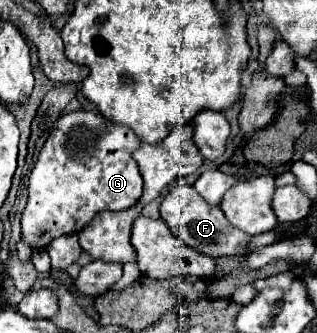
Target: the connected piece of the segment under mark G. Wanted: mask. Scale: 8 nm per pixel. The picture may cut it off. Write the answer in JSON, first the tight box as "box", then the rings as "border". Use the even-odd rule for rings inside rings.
{"box":[21,110,143,248],"border":[[[75,110],[63,114],[47,138],[31,174],[29,174],[29,200],[23,210],[21,226],[23,238],[31,248],[45,248],[53,238],[81,232],[97,212],[103,210],[125,210],[133,206],[141,198],[143,178],[137,170],[137,162],[133,160],[133,150],[137,150],[141,140],[137,134],[121,124],[109,122],[99,112],[89,110]]]}

